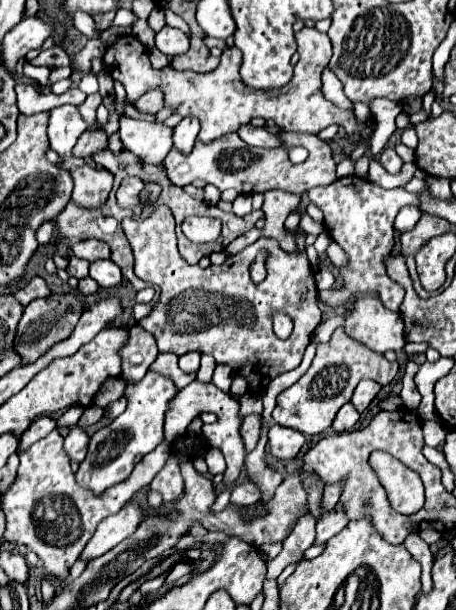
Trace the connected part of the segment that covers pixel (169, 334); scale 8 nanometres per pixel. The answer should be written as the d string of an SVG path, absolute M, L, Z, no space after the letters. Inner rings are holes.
M157 205L143 221L127 217L121 225L133 247L137 277L161 287L161 299L153 313L139 323L153 333L161 353L173 351L183 355L201 351L213 355L217 363L227 363L237 369L237 373L247 379L249 391L257 395L265 391L271 377L299 367L305 347L309 345L315 327L321 323L315 277L305 253L305 233L295 231L297 253L283 251L277 239L261 237L241 253L229 257L221 267L209 265L207 269L201 269L199 265L189 265L181 259L175 219L167 205ZM261 249L269 251L267 279L255 285L249 269ZM275 311L289 313L295 323L295 329L287 339L279 339L273 333L271 317Z

